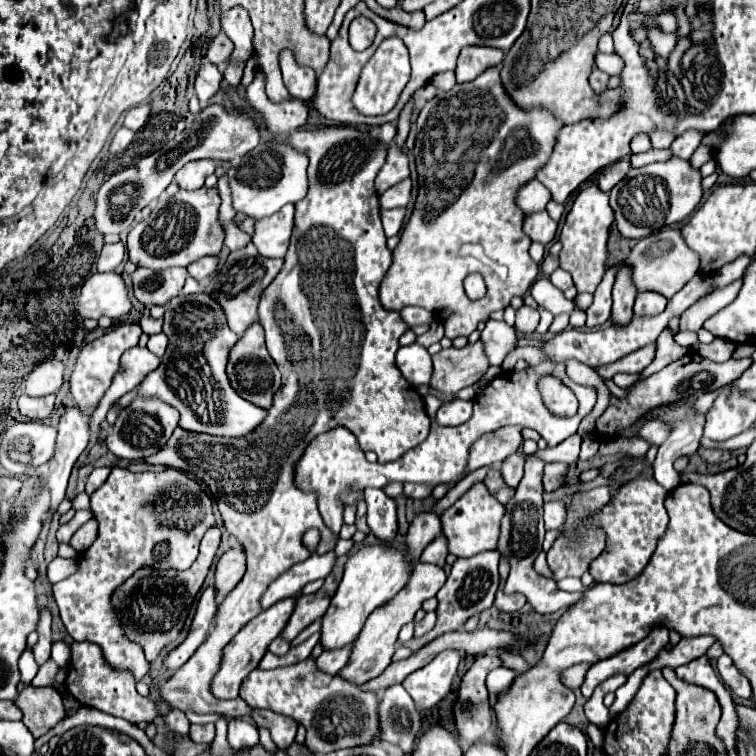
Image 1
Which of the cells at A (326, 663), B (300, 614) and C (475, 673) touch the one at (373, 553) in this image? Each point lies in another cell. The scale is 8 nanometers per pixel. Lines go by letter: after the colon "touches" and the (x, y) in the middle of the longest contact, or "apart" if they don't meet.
A: touches (339, 646)
B: touches (328, 606)
C: apart

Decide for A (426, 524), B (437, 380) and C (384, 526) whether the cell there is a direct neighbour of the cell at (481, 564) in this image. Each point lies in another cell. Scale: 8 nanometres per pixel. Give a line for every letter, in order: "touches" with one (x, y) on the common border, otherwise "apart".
A: apart
B: apart
C: apart

